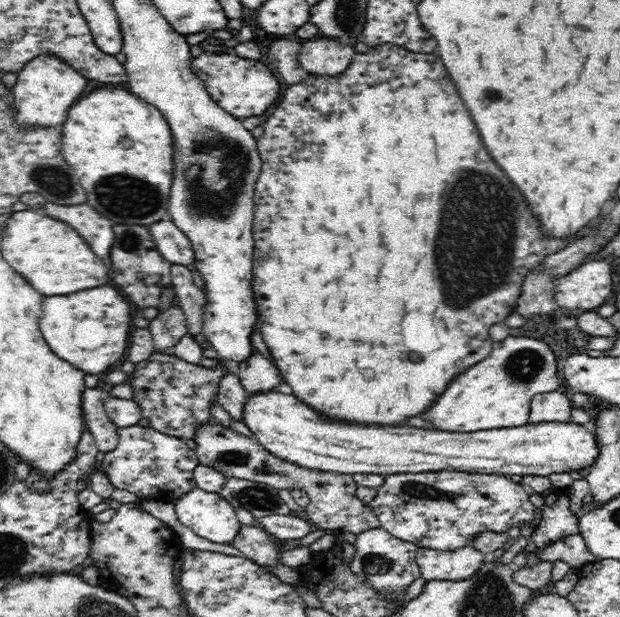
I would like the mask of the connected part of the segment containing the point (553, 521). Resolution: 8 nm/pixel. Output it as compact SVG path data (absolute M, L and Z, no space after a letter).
M569 492L555 493L558 493L557 503L551 507L543 506L544 518L541 518L542 522L532 536L531 542L536 545L536 549L552 545L564 535L579 534L579 520L570 512Z

